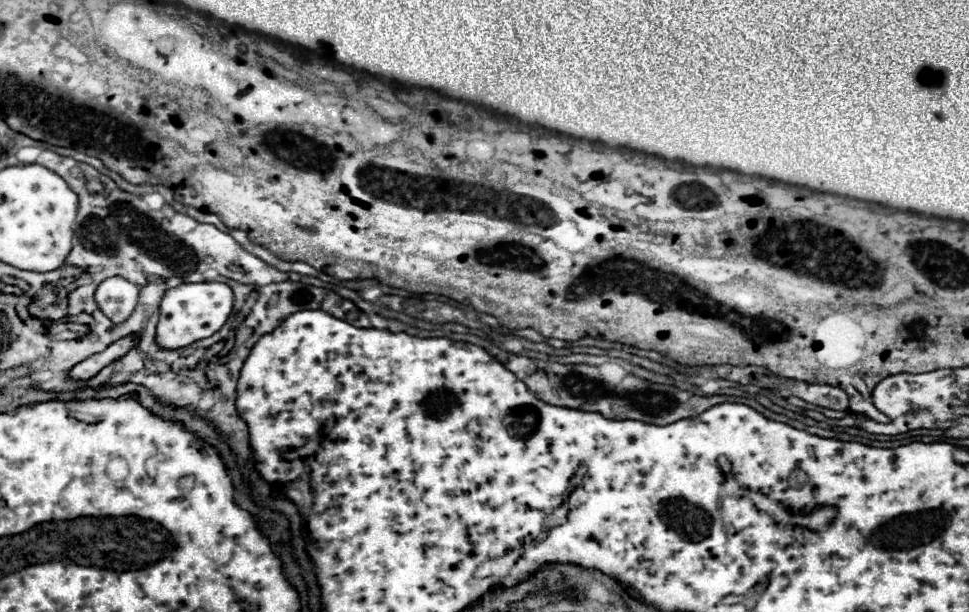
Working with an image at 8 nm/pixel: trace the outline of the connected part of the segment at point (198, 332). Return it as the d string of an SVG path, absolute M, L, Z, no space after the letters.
M185 283L169 289L161 301L161 319L167 327L167 349L189 347L217 333L233 311L233 291L225 283Z

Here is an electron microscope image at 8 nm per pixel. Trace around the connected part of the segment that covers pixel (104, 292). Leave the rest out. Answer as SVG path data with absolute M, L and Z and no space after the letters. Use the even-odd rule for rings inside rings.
M111 277L107 281L103 281L99 287L97 287L97 293L95 293L95 301L99 305L99 309L111 319L111 307L115 305L117 309L121 307L127 307L129 299L127 297L139 297L139 289L137 285L125 281L123 277Z

